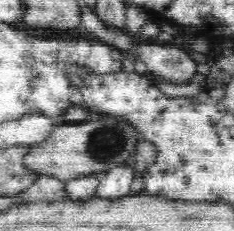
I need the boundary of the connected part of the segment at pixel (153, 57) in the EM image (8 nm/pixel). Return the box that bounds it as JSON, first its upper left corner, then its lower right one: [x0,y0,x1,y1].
[143,41,198,85]

